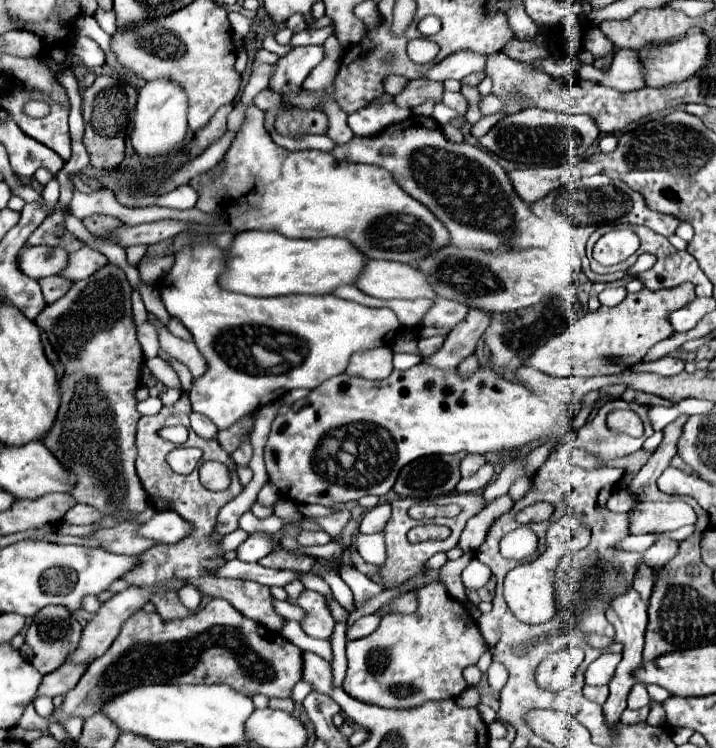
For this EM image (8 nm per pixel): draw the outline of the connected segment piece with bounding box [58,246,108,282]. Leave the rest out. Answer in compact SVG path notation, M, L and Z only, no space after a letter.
M84 246L84 248L68 254L68 264L58 276L64 280L70 280L70 282L78 282L78 280L84 280L90 274L94 274L94 270L98 270L104 264L108 264L108 258L104 254Z

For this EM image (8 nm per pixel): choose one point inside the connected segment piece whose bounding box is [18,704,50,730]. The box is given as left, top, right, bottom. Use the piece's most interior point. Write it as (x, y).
(30, 720)

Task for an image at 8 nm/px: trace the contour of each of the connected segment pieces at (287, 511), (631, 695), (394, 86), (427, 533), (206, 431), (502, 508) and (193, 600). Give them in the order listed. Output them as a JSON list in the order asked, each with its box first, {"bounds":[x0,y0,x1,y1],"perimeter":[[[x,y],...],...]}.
[{"bounds":[274,500,302,524],"perimeter":[[[288,500],[276,502],[276,504],[274,504],[274,514],[280,516],[280,518],[284,518],[284,520],[288,520],[290,524],[302,520],[302,514],[298,512],[298,506],[292,504],[292,502],[288,502]]]},{"bounds":[628,684,650,708],"perimeter":[[[634,684],[632,690],[628,692],[628,708],[642,708],[650,702],[648,694],[646,694],[646,686],[644,684]]]},{"bounds":[384,74,408,96],"perimeter":[[[396,74],[386,76],[386,78],[384,78],[384,90],[386,90],[388,94],[396,96],[396,94],[406,86],[406,82],[408,82],[408,78],[404,78],[404,76],[396,76]]]},{"bounds":[410,526,450,542],"perimeter":[[[416,526],[410,530],[410,542],[426,542],[426,540],[444,540],[450,534],[446,526]]]},{"bounds":[190,412,218,440],"perimeter":[[[196,412],[190,414],[190,422],[192,422],[192,430],[194,430],[198,436],[206,438],[206,440],[212,440],[212,438],[216,436],[216,432],[218,432],[218,428],[216,428],[208,418],[204,418],[204,416],[196,414]]]},{"bounds":[458,496,512,554],"perimeter":[[[502,496],[502,498],[492,500],[480,514],[476,514],[474,518],[468,520],[468,524],[466,524],[466,528],[464,528],[462,536],[460,536],[460,542],[458,542],[460,548],[462,548],[464,552],[474,554],[474,552],[482,546],[482,542],[486,540],[490,526],[492,526],[502,514],[510,512],[510,508],[512,508],[510,496]]]},{"bounds":[178,586,202,610],"perimeter":[[[184,586],[184,588],[180,588],[180,590],[178,590],[178,596],[180,596],[180,600],[184,602],[184,606],[190,608],[190,610],[196,610],[198,604],[200,604],[200,598],[202,598],[200,590],[196,590],[194,586]]]}]

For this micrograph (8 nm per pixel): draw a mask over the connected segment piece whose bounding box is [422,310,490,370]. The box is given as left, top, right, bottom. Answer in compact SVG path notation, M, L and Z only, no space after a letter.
M470 310L468 318L464 318L464 322L460 322L446 336L444 346L436 354L422 358L422 362L440 370L456 370L458 364L474 352L476 342L480 340L482 332L488 328L488 322L490 314L484 314L480 310Z

